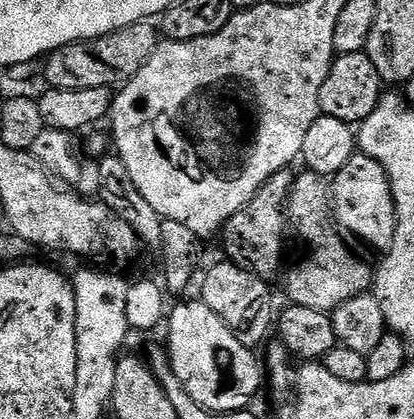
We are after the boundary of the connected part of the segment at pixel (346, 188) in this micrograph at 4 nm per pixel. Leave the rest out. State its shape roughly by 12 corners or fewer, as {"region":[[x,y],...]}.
{"region":[[354,155],[331,177],[333,216],[378,251],[397,230],[389,176]]}

